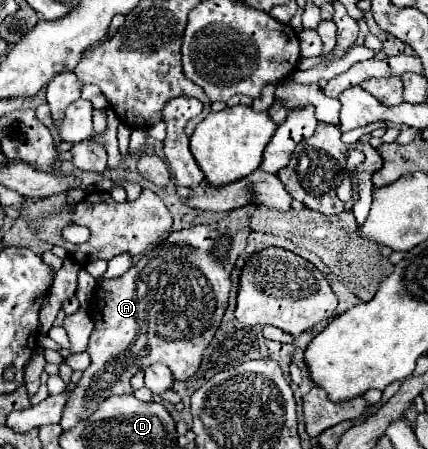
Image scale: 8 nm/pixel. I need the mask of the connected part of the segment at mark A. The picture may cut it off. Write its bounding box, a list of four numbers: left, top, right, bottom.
[60,206,254,430]

